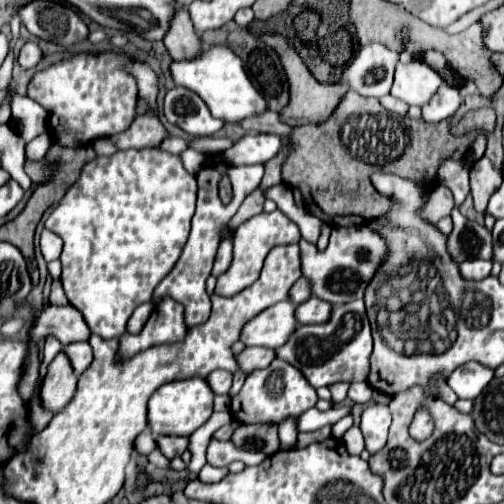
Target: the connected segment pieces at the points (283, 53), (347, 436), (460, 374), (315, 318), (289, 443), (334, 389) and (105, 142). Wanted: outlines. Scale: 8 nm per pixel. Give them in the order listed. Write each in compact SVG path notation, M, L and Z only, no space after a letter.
M264 34L262 40L264 40L270 48L274 48L274 50L278 52L280 62L282 62L282 68L284 68L286 78L288 78L288 84L290 84L290 100L288 100L286 108L282 108L280 120L282 120L284 124L290 124L292 128L298 126L298 124L308 124L308 122L314 122L314 124L324 122L324 120L334 112L334 108L338 106L340 98L346 94L348 86L342 84L342 82L340 82L340 84L320 84L320 82L308 72L308 68L304 66L302 58L294 52L294 48L292 48L282 36Z
M356 424L350 430L344 432L342 442L344 442L344 446L346 446L346 450L350 454L358 454L360 456L362 450L364 450L364 438L362 438L362 432L360 432L360 428Z
M468 362L448 376L448 386L456 392L458 398L474 400L484 390L484 386L492 380L492 376L494 370L478 362Z
M312 296L306 302L302 302L302 304L296 306L294 318L300 324L320 324L322 320L328 320L330 308L332 308L332 304L326 304L324 300L318 300L318 298Z
M286 418L286 420L282 420L280 424L278 424L278 428L280 428L280 440L282 440L282 446L284 448L294 448L294 444L296 444L296 434L298 434L298 422L296 422L296 418Z
M339 382L330 386L329 389L332 395L332 403L335 404L345 400L347 398L349 387L350 384L348 384L347 382Z
M98 139L93 142L93 148L97 156L111 156L117 152L117 148L108 139Z

